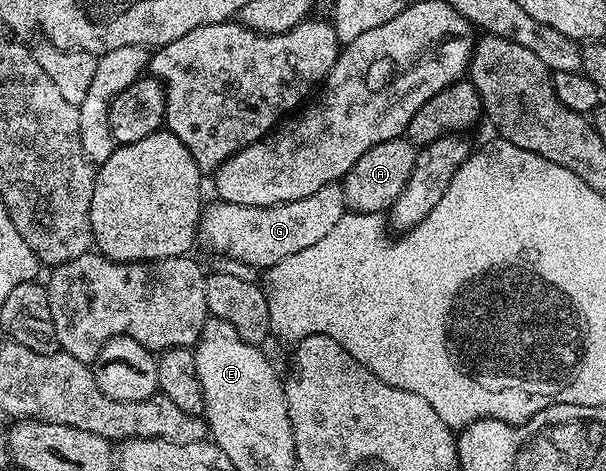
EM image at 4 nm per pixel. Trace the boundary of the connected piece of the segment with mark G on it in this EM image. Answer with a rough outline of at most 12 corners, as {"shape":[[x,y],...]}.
{"shape":[[340,183],[275,206],[213,202],[199,236],[264,270],[347,211]]}

